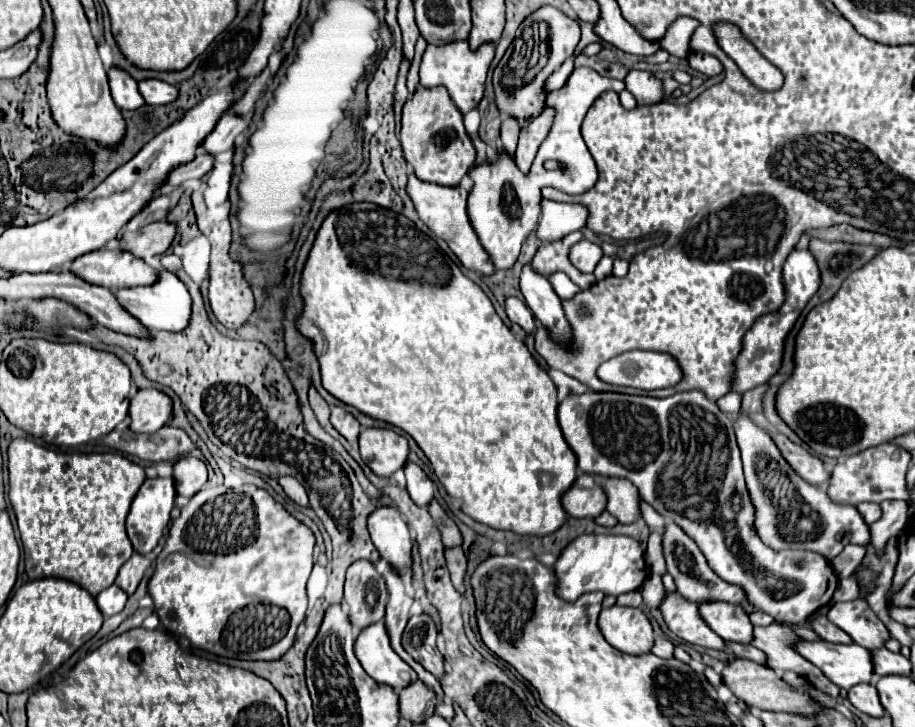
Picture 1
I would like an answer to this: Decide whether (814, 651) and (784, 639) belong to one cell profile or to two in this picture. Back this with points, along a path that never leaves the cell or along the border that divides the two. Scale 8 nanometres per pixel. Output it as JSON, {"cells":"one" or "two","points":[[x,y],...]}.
{"cells":"two","points":[[803,640],[795,645],[795,651],[798,651],[799,655],[804,656],[806,660],[815,664],[815,667],[820,668],[841,689]]}

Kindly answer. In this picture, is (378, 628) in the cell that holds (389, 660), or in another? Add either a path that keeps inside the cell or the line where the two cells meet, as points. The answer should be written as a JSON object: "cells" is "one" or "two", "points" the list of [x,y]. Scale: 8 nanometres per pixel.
{"cells":"one","points":[[384,644]]}

